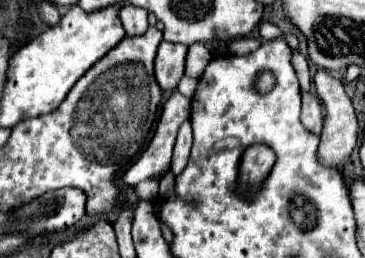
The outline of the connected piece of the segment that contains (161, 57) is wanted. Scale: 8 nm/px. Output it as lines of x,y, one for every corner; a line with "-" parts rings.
161,41
155,57
155,79
163,91
173,91
183,77
187,45

